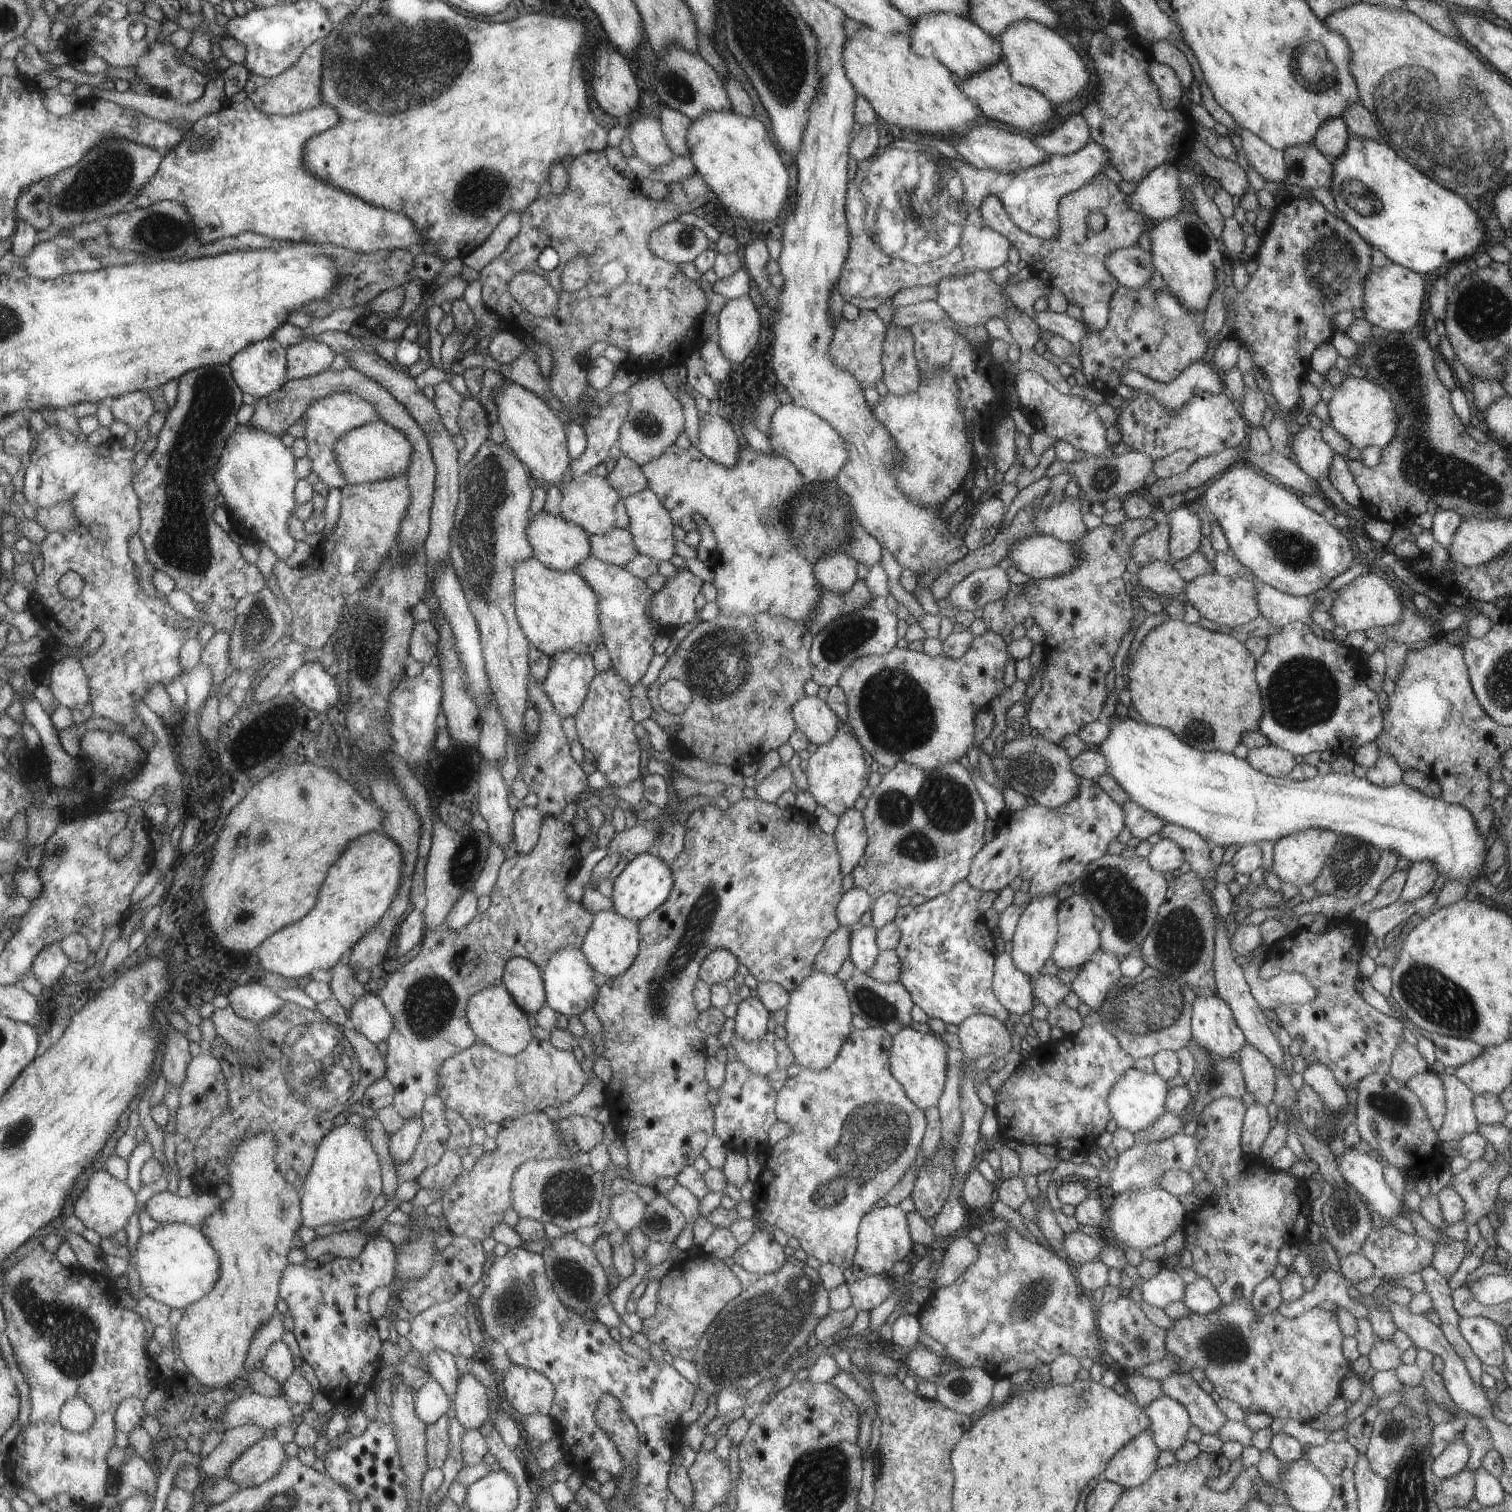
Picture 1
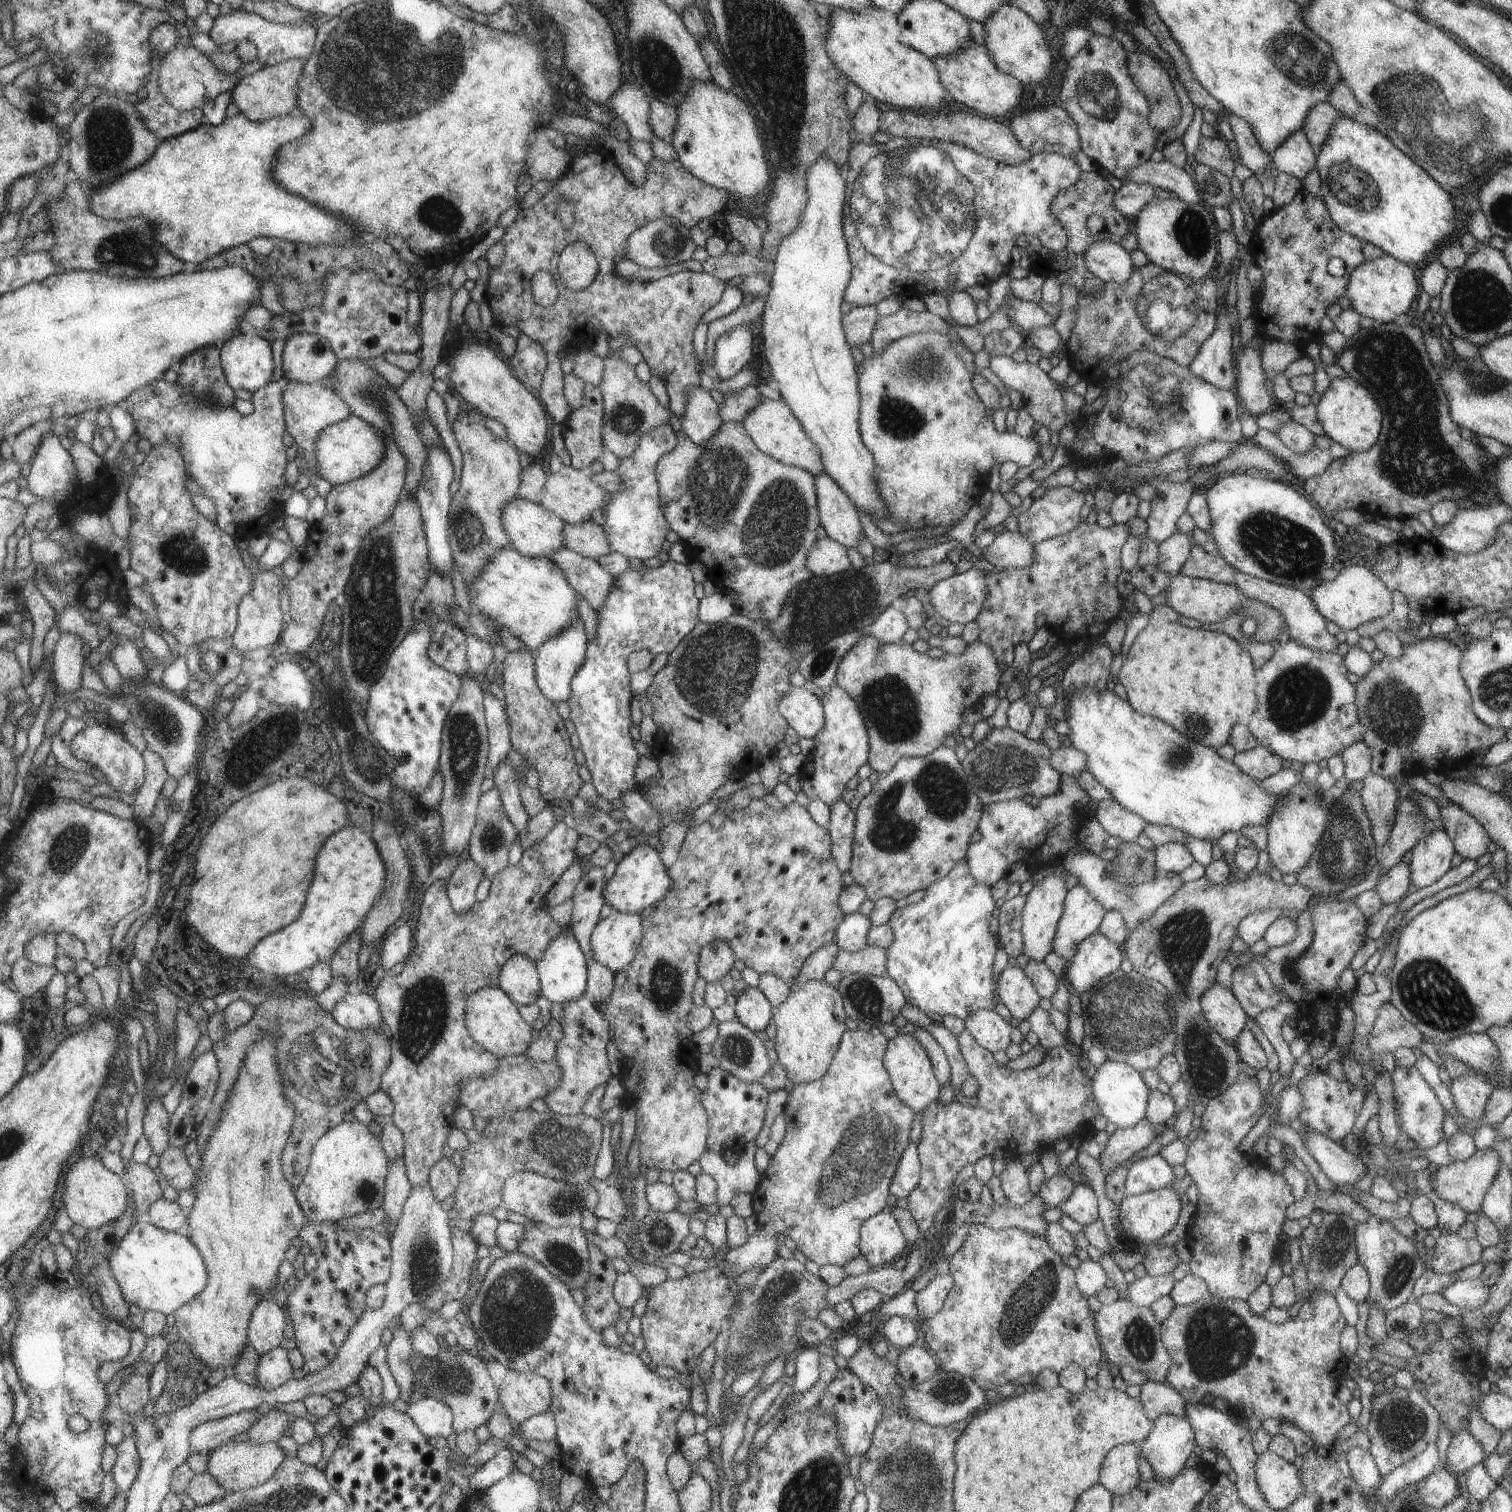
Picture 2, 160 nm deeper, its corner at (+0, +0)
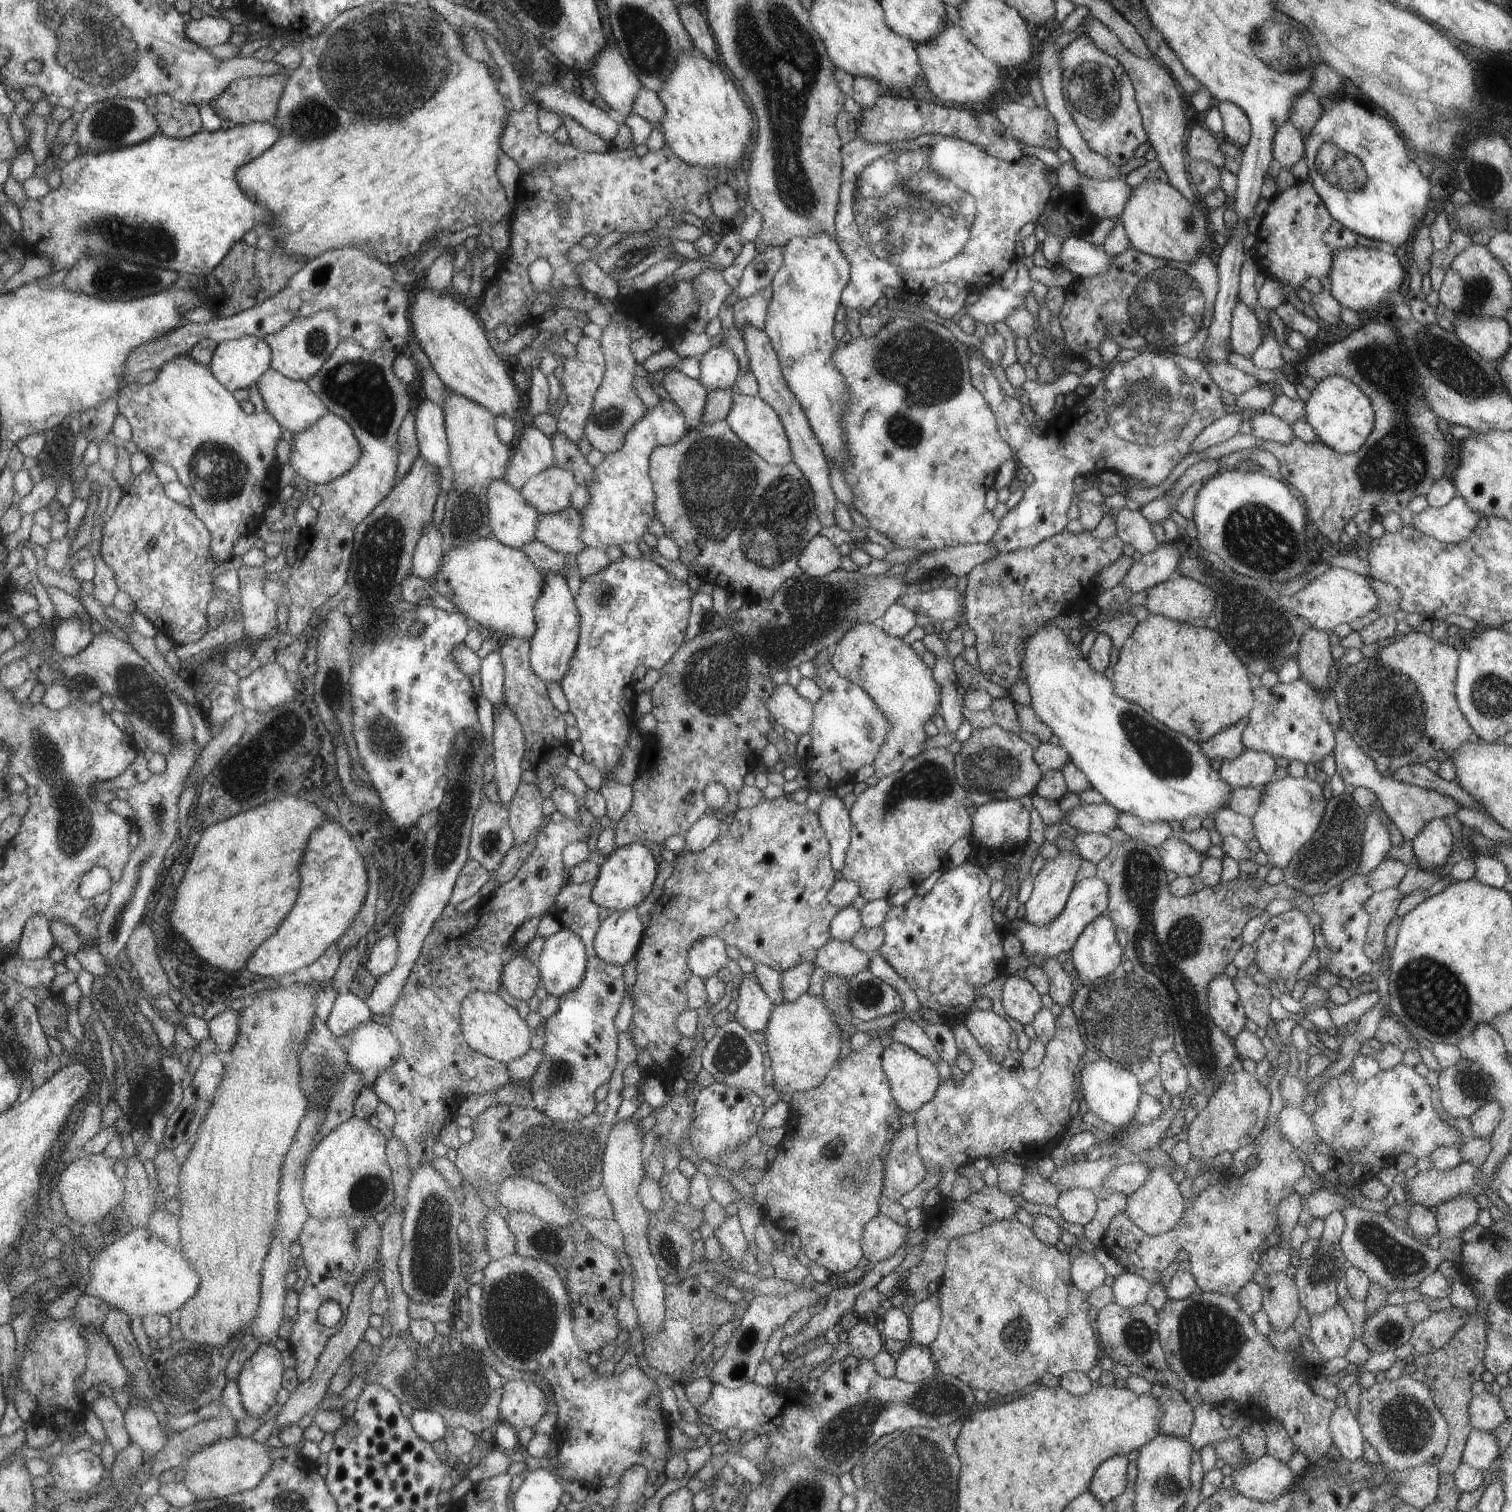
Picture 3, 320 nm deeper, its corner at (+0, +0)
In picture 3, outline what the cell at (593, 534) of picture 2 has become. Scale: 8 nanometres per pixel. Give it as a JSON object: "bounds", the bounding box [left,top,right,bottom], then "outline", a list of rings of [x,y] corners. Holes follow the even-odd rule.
{"bounds":[536,505,585,554],"outline":[[[569,505],[563,511],[547,513],[540,516],[540,526],[536,532],[536,540],[543,544],[549,545],[553,550],[565,554],[579,554],[585,550],[585,545],[580,538],[581,531],[584,530],[584,522],[582,514],[573,506]]]}

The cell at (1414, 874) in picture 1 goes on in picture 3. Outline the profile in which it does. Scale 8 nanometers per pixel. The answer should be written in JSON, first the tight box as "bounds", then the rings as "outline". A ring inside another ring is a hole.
{"bounds":[1412,817,1453,872],"outline":[[[1436,817],[1425,823],[1421,832],[1412,838],[1417,867],[1427,872],[1443,868],[1453,844],[1451,836],[1449,826],[1442,818]]]}

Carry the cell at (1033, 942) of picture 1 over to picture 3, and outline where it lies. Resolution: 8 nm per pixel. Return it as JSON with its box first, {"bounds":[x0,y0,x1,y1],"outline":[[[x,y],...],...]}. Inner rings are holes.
{"bounds":[1023,850,1082,926],"outline":[[[1059,850],[1058,855],[1052,859],[1047,859],[1042,868],[1032,879],[1032,891],[1024,904],[1023,920],[1032,925],[1041,926],[1051,923],[1061,911],[1064,910],[1064,904],[1075,886],[1075,872],[1081,864],[1082,858],[1073,851]]]}

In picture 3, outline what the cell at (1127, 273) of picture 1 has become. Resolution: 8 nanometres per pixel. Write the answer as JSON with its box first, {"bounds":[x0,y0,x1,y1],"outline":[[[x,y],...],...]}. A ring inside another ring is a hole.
{"bounds":[1051,236,1112,278],"outline":[[[1068,236],[1068,238],[1062,242],[1058,257],[1056,258],[1056,264],[1054,264],[1054,268],[1051,267],[1051,269],[1054,271],[1069,270],[1069,272],[1074,274],[1075,278],[1085,278],[1104,273],[1108,269],[1109,261],[1112,257],[1105,254],[1100,246],[1091,246],[1082,239],[1082,236]]]}

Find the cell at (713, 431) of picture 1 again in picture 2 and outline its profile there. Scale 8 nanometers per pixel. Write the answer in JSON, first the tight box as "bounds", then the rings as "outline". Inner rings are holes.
{"bounds":[680,387,723,443],"outline":[[[702,387],[688,388],[688,404],[680,414],[681,430],[695,443],[705,442],[710,436],[716,433],[719,425],[723,423],[718,415],[718,404],[709,395],[709,392]]]}

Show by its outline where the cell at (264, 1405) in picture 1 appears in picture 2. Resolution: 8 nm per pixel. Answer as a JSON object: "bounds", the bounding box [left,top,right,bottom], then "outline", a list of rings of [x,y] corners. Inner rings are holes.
{"bounds":[192,1410,264,1455],"outline":[[[264,1410],[241,1411],[228,1417],[200,1424],[192,1432],[192,1452],[209,1455],[218,1446],[231,1442],[234,1436],[247,1432],[260,1419]]]}

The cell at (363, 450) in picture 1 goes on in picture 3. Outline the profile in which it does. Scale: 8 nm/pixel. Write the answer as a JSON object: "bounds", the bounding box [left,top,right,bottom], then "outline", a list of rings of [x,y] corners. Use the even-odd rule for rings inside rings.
{"bounds":[289,412,362,485],"outline":[[[329,412],[306,431],[294,434],[289,464],[309,483],[322,485],[331,482],[356,466],[362,453],[357,437],[344,418]]]}

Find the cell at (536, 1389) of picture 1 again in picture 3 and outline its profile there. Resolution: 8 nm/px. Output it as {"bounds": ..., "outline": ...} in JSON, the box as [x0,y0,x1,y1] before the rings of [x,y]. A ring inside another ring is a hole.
{"bounds":[500,1380,547,1430],"outline":[[[512,1380],[504,1383],[504,1396],[500,1404],[501,1420],[520,1430],[525,1427],[533,1429],[535,1424],[547,1412],[545,1392],[527,1380]]]}

